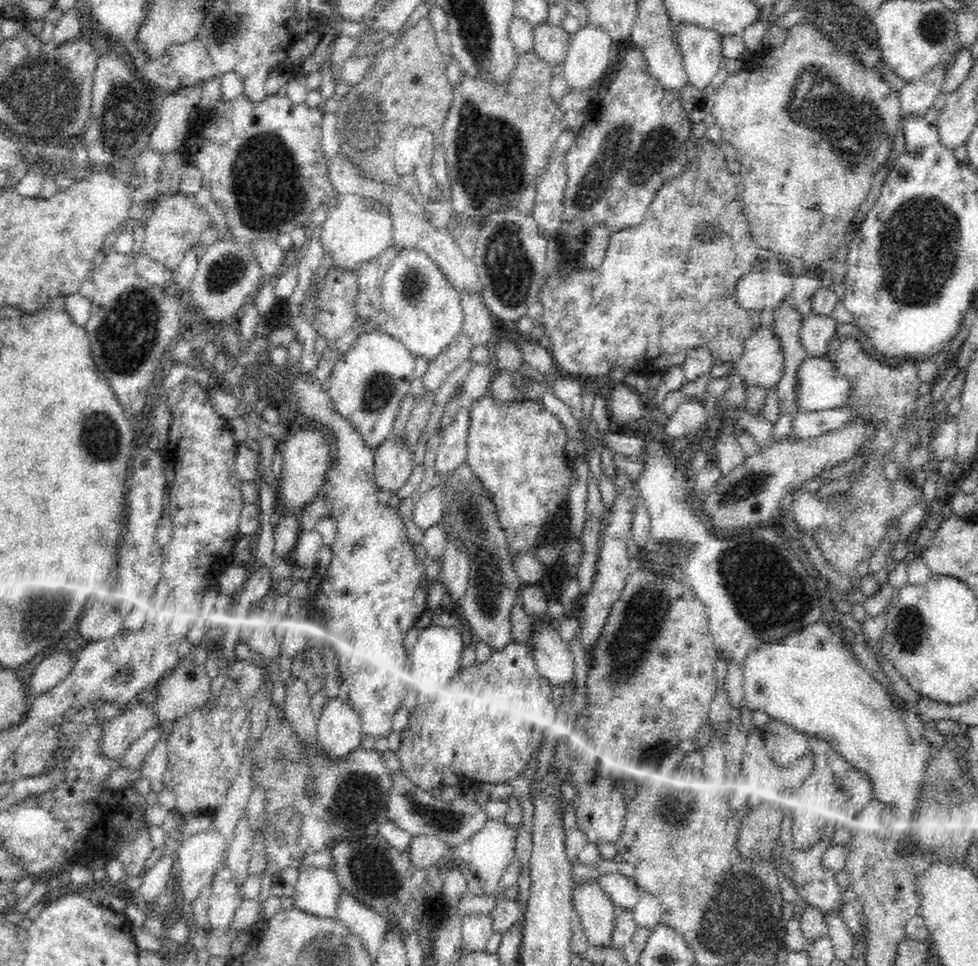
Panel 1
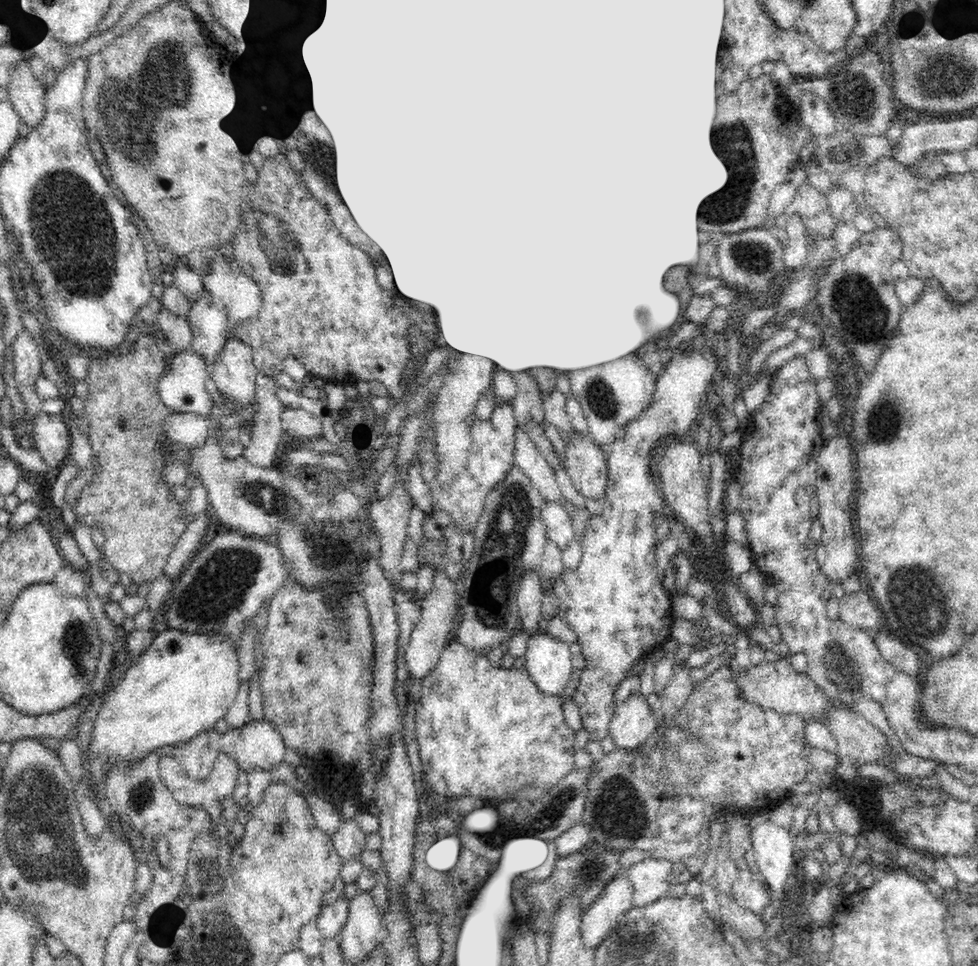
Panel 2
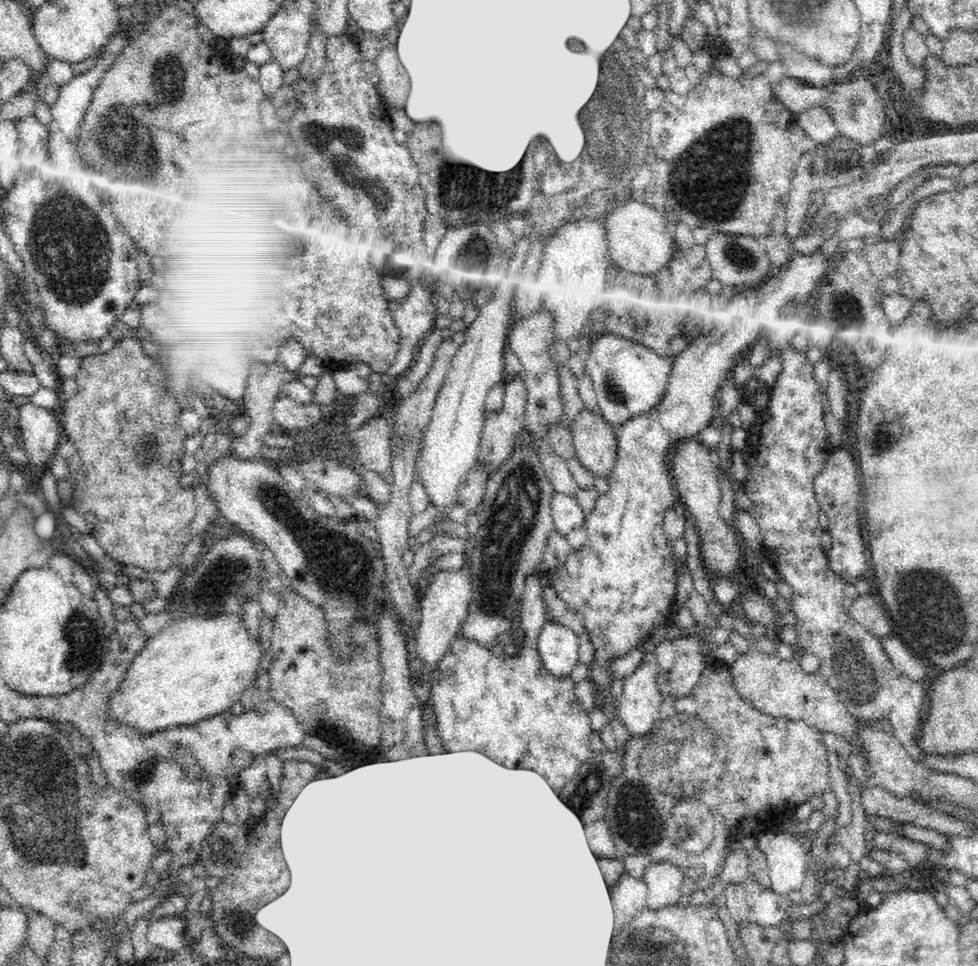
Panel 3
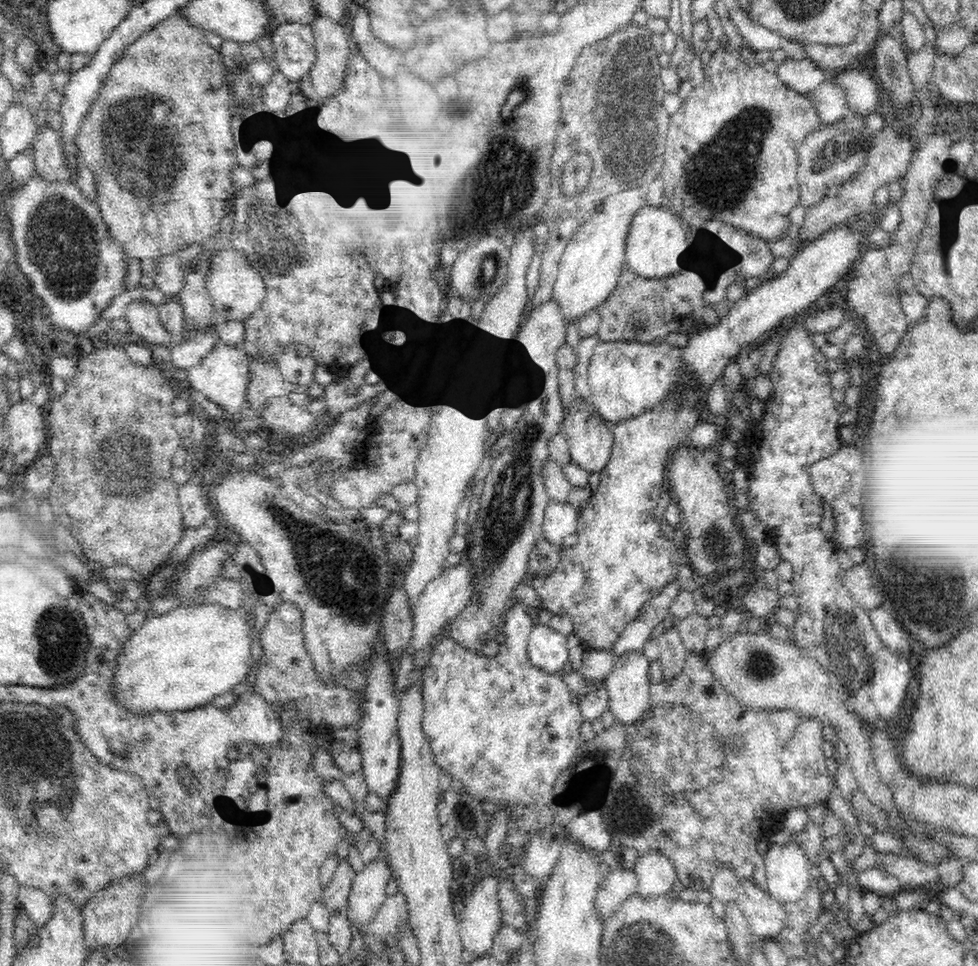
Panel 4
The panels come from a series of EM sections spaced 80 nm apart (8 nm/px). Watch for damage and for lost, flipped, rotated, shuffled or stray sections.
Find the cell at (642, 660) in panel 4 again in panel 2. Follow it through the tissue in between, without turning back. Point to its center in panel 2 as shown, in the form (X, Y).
(635, 722)

